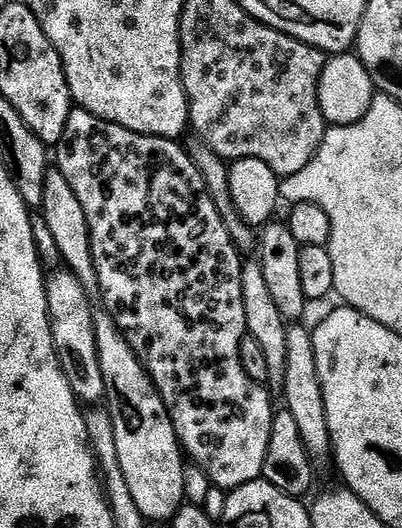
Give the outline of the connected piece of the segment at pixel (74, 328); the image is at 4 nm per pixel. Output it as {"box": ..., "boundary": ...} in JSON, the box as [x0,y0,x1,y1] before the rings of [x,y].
{"box":[44,269,105,405],"boundary":[[[61,269],[47,276],[44,284],[46,289],[46,301],[48,302],[48,320],[52,326],[54,337],[54,349],[60,362],[62,373],[66,381],[70,381],[70,389],[75,393],[77,400],[84,405],[100,405],[105,402],[104,382],[102,381],[102,365],[98,357],[98,345],[94,333],[94,321],[92,320],[93,306],[88,301],[86,289],[74,277],[72,271]]]}

